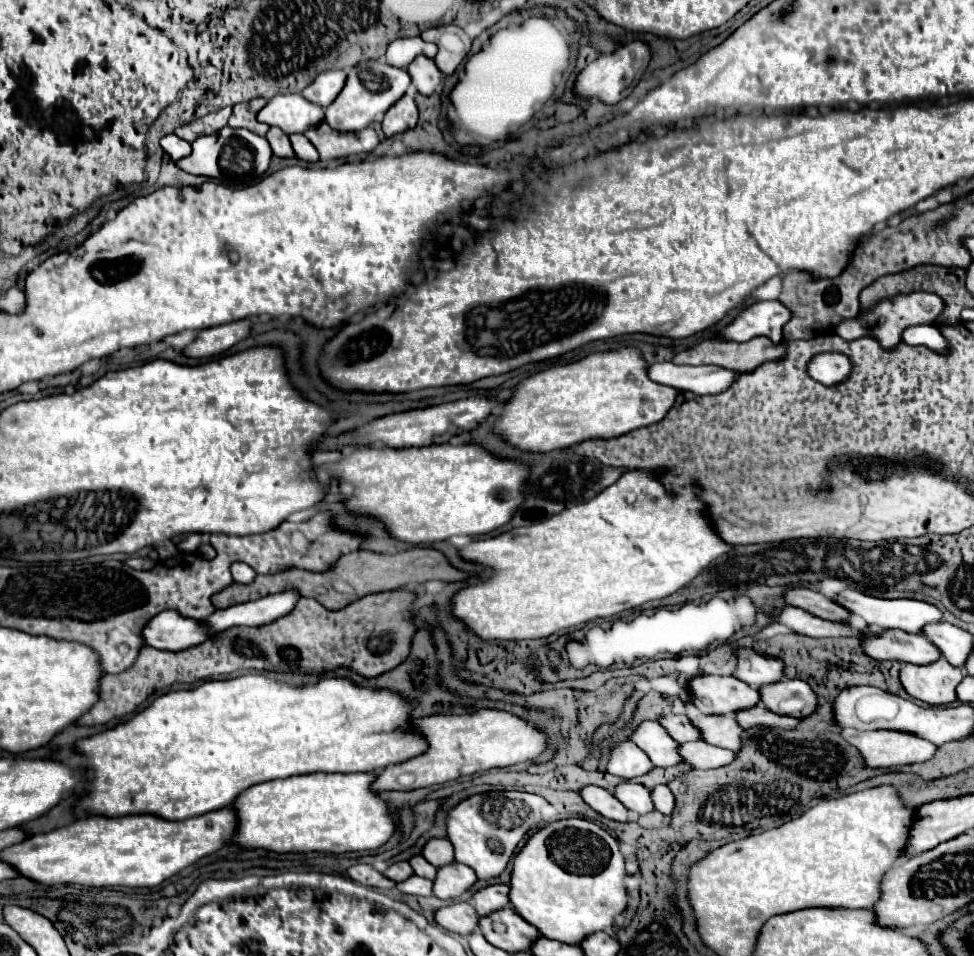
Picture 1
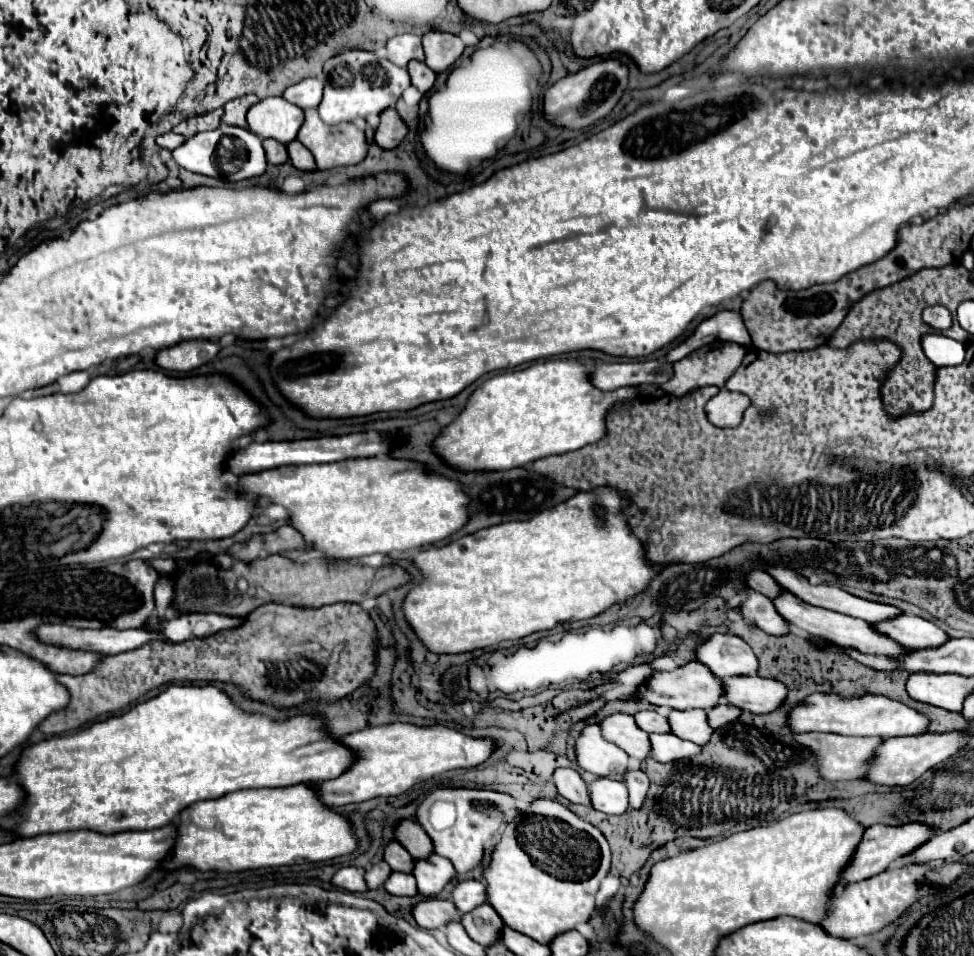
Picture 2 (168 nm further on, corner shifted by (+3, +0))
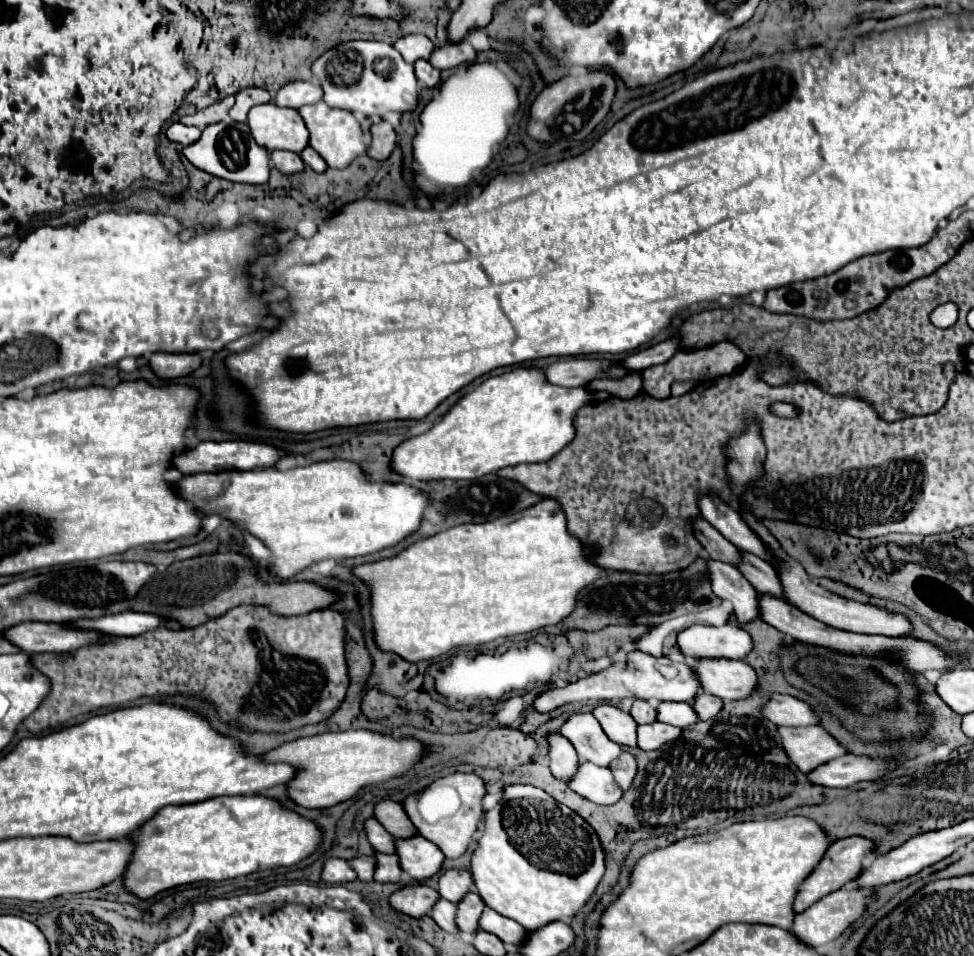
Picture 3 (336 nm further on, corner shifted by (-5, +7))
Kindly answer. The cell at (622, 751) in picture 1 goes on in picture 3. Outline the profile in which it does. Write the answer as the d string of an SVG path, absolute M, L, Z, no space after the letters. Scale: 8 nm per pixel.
M575 713L571 715L559 729L561 735L565 735L581 761L591 761L601 767L609 767L613 759L619 757L623 751L621 745L613 743L593 717L593 713Z

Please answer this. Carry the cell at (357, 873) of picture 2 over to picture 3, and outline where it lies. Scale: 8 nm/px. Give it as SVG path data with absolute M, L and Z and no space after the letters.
M337 857L325 859L323 869L321 869L323 883L347 883L347 881L355 881L355 879L357 879L357 875L347 861L337 859Z

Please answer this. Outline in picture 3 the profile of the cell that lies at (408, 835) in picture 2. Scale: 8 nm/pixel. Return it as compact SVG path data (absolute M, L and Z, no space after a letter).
M379 801L373 809L373 815L395 839L405 839L417 833L403 807L395 801Z

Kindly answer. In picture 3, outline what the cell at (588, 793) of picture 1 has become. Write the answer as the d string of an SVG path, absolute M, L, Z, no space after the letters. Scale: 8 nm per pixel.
M549 733L547 735L549 741L549 759L551 759L551 773L561 779L567 781L579 765L579 757L573 749L573 745L569 745L569 739L561 737L561 733Z

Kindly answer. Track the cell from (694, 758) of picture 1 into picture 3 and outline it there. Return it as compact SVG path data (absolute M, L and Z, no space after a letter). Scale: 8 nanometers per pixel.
M653 721L637 727L637 747L643 751L653 751L653 749L659 749L663 743L677 739L679 735L681 735L681 729Z

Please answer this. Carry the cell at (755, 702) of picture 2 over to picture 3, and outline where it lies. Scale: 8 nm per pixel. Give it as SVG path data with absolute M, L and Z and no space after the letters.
M697 659L693 665L697 679L701 681L701 689L705 693L711 693L723 701L729 699L743 699L747 697L755 687L757 687L757 673L741 659L733 661L733 659Z

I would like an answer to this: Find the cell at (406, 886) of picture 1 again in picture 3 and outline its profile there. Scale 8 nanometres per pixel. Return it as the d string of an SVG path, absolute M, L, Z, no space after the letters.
M375 853L377 869L375 869L375 881L385 881L385 883L399 883L401 881L401 867L397 863L397 857L393 855L383 855Z

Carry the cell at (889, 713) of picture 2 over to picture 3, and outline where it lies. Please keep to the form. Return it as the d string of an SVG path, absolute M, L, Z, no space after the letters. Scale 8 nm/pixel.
M777 695L769 697L769 701L761 707L761 715L775 725L789 725L789 727L805 727L817 725L819 719L803 701L791 695Z

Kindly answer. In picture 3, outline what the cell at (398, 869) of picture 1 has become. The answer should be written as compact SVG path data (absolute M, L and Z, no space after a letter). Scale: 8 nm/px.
M357 855L357 857L349 859L349 865L357 873L359 881L373 881L373 869L375 869L375 859L373 857Z

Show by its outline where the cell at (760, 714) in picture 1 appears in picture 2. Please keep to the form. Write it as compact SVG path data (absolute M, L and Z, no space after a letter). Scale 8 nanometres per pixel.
M721 702L721 704L717 704L713 710L707 712L709 724L711 724L713 728L721 728L721 726L733 722L739 714L741 714L741 708L733 708L733 704L727 704L727 702Z

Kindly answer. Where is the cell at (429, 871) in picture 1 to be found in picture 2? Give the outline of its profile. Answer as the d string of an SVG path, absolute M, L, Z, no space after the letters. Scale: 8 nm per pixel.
M399 842L387 844L387 848L385 848L385 860L397 872L405 872L405 874L413 872L415 860L413 860L413 856L409 856L409 852Z

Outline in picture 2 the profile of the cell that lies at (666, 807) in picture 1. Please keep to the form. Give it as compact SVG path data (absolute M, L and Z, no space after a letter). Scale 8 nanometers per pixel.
M631 766L625 772L625 784L629 788L629 808L639 810L649 792L649 778L637 766Z

